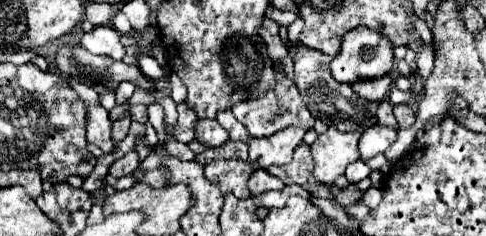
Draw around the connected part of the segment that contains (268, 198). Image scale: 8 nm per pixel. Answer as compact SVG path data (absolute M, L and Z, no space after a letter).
M290 185L290 187L284 187L282 191L266 191L266 193L260 193L260 195L252 195L256 207L282 207L286 203L286 199L290 195L302 195L302 197L310 197L302 187L298 185Z

